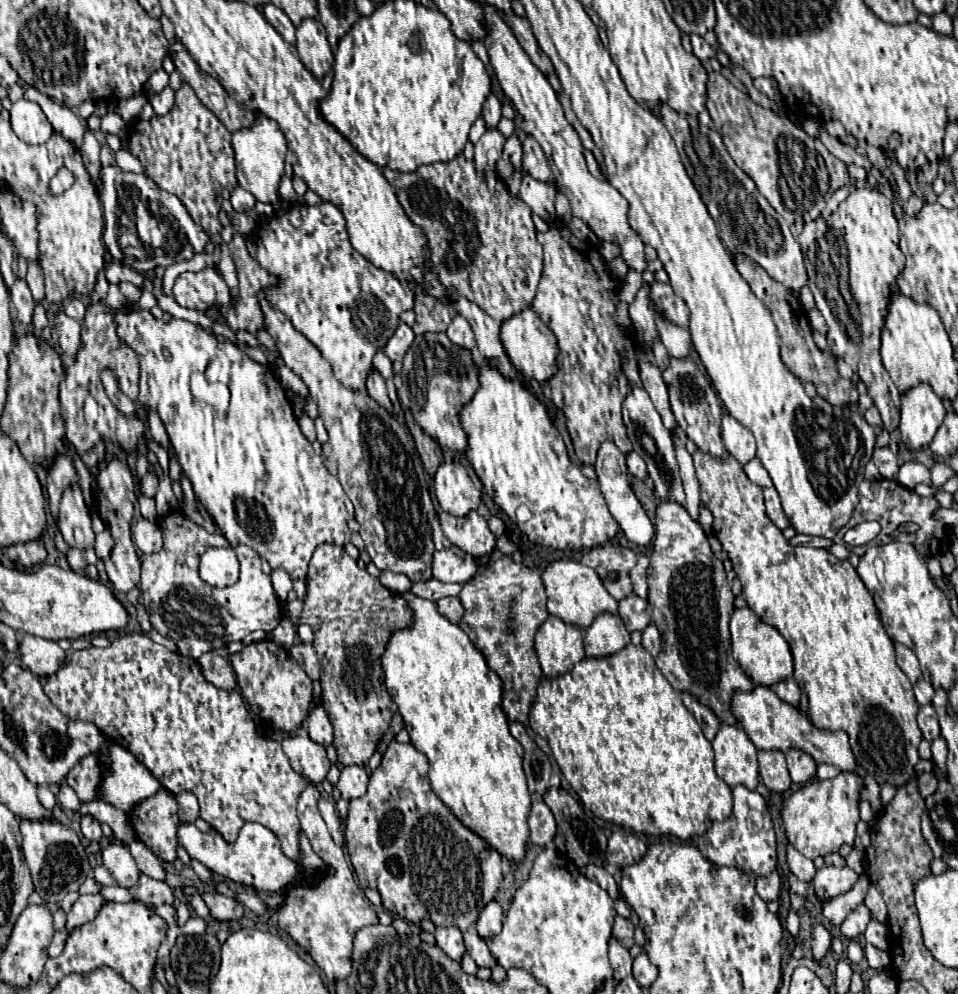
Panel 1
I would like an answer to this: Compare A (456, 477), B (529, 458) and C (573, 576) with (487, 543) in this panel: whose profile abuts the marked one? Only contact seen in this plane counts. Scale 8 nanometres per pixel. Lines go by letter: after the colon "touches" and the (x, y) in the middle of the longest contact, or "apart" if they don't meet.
A: touches (456, 515)
B: apart
C: apart

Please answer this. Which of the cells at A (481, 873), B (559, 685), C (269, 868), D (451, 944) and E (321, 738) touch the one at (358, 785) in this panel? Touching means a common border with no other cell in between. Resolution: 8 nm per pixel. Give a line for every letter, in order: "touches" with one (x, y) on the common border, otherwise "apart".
A: touches (366, 789)
B: apart
C: apart
D: apart
E: apart

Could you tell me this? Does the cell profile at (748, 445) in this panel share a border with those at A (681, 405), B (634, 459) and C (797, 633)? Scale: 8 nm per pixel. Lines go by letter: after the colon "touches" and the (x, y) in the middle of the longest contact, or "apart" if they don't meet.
A: touches (721, 435)
B: apart
C: touches (736, 459)

